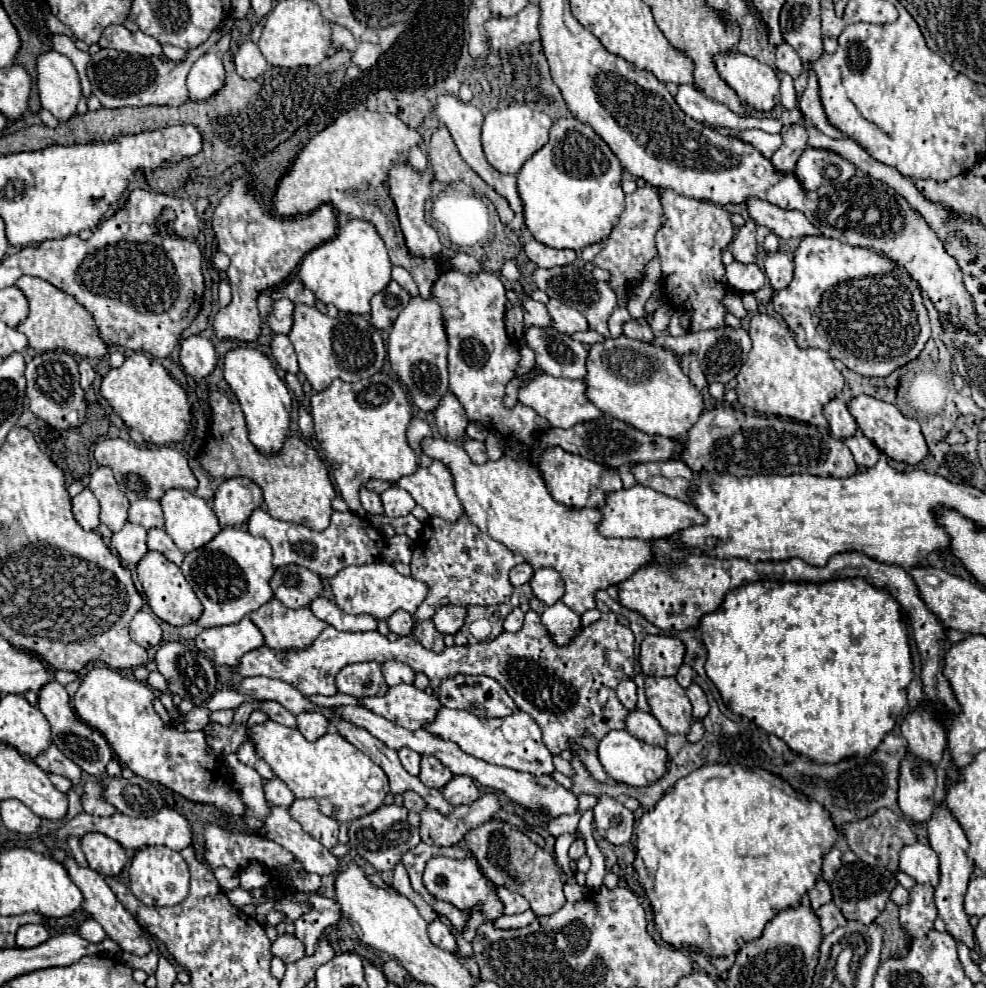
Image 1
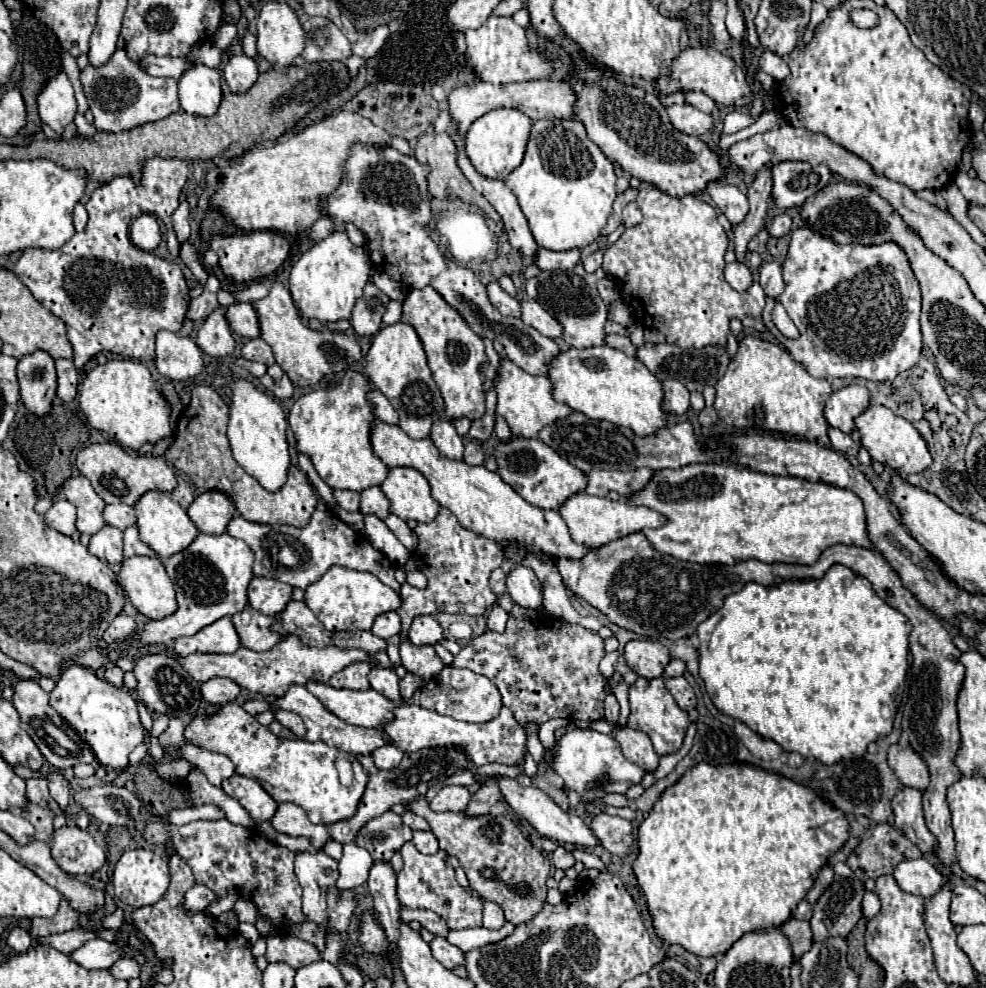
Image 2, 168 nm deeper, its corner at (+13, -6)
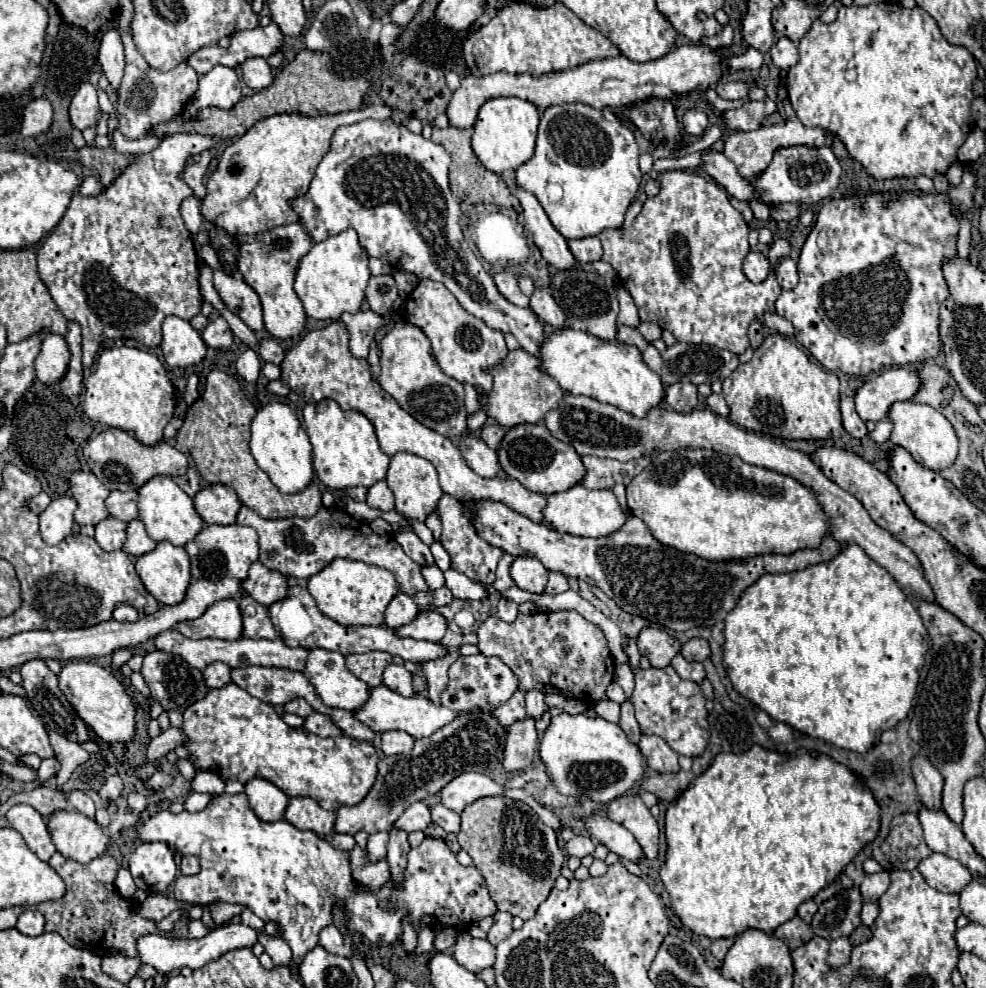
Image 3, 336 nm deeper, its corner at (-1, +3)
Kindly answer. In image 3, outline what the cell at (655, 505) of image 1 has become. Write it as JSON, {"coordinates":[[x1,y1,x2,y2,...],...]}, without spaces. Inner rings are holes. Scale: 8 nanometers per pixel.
{"coordinates":[[574,485,568,491,554,493,548,499,548,507,544,509,544,521,546,525,554,527,560,533,570,533,578,537,608,537,616,533,630,517,630,511,624,511,614,497,612,491,590,491,584,485]]}

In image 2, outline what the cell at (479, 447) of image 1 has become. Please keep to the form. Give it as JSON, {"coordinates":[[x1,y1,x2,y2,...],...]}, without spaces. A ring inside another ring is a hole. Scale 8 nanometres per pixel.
{"coordinates":[[468,440,468,442,466,442,464,462,466,462,468,466,484,464,484,450,482,450,482,442,478,442,478,440]]}

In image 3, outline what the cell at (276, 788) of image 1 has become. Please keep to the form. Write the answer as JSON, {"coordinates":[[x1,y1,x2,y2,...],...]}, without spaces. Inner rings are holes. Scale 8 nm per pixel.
{"coordinates":[[254,777,246,783,246,795,254,813,262,821,280,821,288,807,288,795,274,783,262,777]]}

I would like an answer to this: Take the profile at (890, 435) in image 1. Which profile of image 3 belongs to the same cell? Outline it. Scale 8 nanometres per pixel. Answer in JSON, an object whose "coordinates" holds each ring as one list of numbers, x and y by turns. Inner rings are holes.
{"coordinates":[[898,401,890,407,888,419,892,423,890,443,904,447,920,465,924,465,932,471,940,471,954,463,954,459,958,455,956,433,952,429,950,421,944,415,940,415,934,407,920,405,914,401]]}

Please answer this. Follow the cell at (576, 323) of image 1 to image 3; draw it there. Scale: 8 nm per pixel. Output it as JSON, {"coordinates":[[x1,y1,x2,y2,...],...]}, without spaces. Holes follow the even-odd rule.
{"coordinates":[[536,289,530,297,530,309,540,317,540,321,544,321,548,327,554,329,562,329,566,315,564,311,556,305,556,301,552,299,552,295,544,289]]}

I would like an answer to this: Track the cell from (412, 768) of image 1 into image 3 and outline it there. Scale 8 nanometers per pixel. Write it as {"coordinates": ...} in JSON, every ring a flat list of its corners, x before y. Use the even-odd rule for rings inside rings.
{"coordinates":[[388,731,382,735,384,755,406,755,414,747,414,739,404,731]]}

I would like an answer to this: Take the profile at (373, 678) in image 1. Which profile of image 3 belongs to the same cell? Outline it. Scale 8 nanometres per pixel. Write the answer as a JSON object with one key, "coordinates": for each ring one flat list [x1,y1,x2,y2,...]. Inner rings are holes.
{"coordinates":[[368,651,346,657,346,667,350,669,350,673,354,673,370,687,382,685,382,673,390,663,392,663,392,655,386,651]]}

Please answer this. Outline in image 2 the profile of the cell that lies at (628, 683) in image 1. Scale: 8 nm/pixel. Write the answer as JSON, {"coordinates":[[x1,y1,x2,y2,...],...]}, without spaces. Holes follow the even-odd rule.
{"coordinates":[[608,694,606,700,604,700,604,704,606,704,606,716,604,716,604,720,608,720,610,724,614,724,614,730,620,730,620,728,622,728,622,726,618,726,620,706,618,706,616,696,614,696,614,694]]}

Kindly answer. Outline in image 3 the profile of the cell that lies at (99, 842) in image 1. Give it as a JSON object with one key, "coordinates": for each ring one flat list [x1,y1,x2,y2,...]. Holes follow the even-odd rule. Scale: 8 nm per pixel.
{"coordinates":[[56,811,48,819,48,829,56,849,78,863,90,863,102,857,110,845,110,837,90,817,78,811]]}

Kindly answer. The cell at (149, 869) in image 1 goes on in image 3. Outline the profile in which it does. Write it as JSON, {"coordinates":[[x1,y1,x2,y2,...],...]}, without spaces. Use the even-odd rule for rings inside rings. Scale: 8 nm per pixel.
{"coordinates":[[140,843,128,859,132,879,148,895,164,893,176,879,174,853,166,843]]}

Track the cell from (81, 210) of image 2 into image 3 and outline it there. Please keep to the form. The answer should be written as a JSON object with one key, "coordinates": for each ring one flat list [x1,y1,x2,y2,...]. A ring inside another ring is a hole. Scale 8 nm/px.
{"coordinates":[[93,176,84,179,80,185,82,194,99,194,100,190,104,188,100,180]]}

